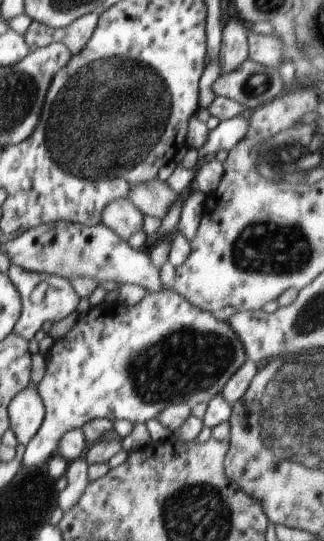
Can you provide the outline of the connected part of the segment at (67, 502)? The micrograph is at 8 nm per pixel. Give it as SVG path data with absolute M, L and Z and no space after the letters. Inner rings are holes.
M84 454L68 462L64 472L67 485L58 493L56 502L62 512L69 510L69 508L75 504L75 500L81 496L81 492L83 492L85 486L89 484L87 467L88 464Z

